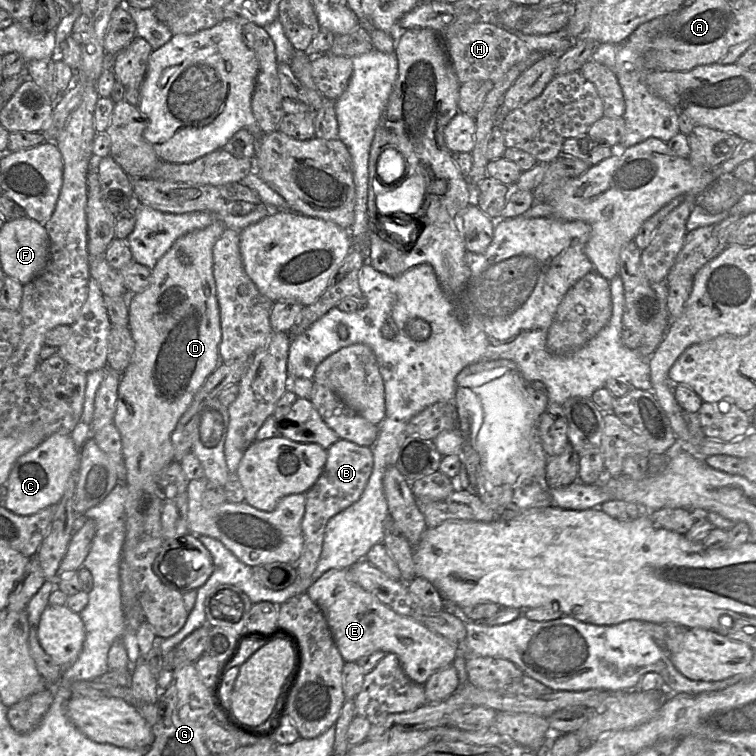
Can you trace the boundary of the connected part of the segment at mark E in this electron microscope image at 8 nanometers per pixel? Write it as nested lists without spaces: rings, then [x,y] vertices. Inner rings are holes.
[[[348,569],[328,570],[306,592],[325,616],[345,662],[357,662],[361,657],[376,651],[394,653],[409,679],[425,685],[435,672],[451,665],[459,655],[456,645],[421,623],[395,613],[351,581]]]

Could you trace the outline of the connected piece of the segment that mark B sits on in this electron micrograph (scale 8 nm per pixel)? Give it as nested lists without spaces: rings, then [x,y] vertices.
[[[340,439],[326,451],[327,459],[323,471],[305,493],[305,510],[301,520],[303,546],[295,566],[297,577],[302,579],[310,579],[316,568],[322,551],[327,522],[360,499],[373,469],[373,455],[370,447]]]

